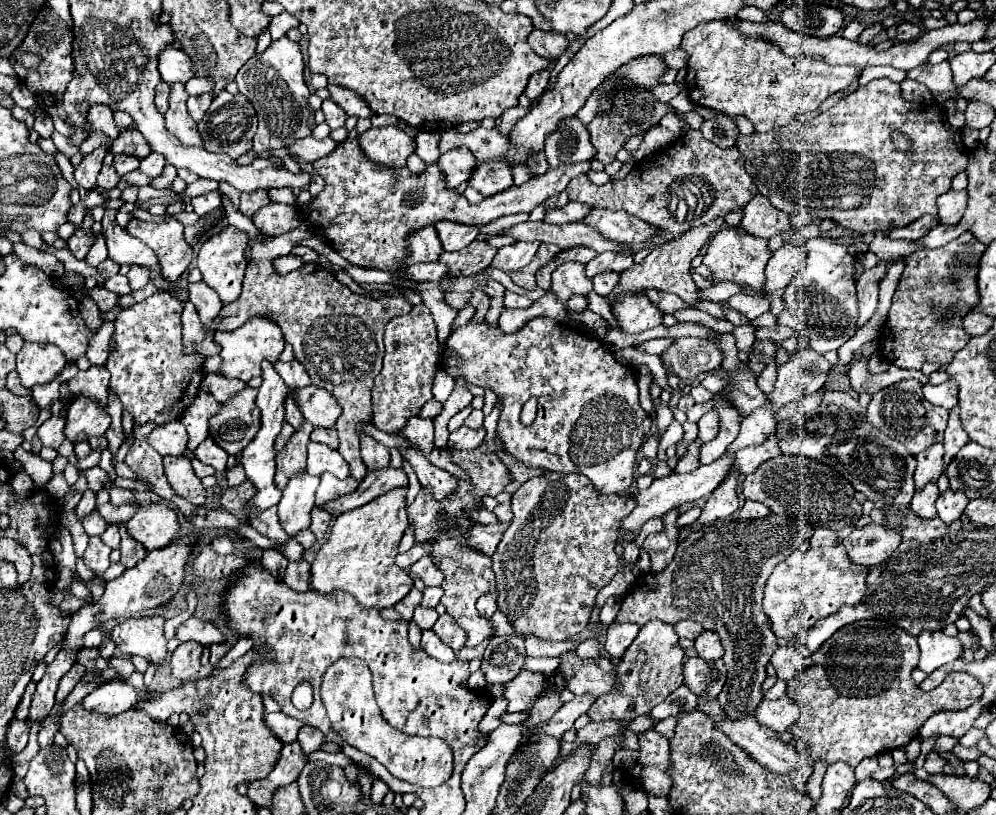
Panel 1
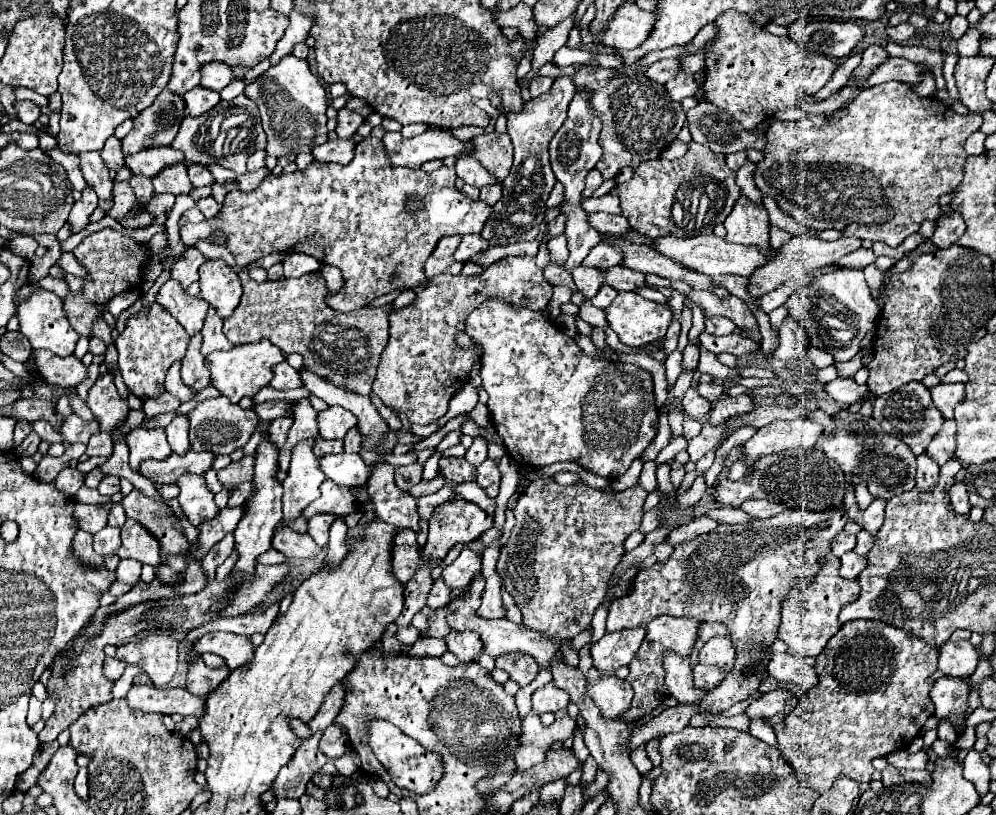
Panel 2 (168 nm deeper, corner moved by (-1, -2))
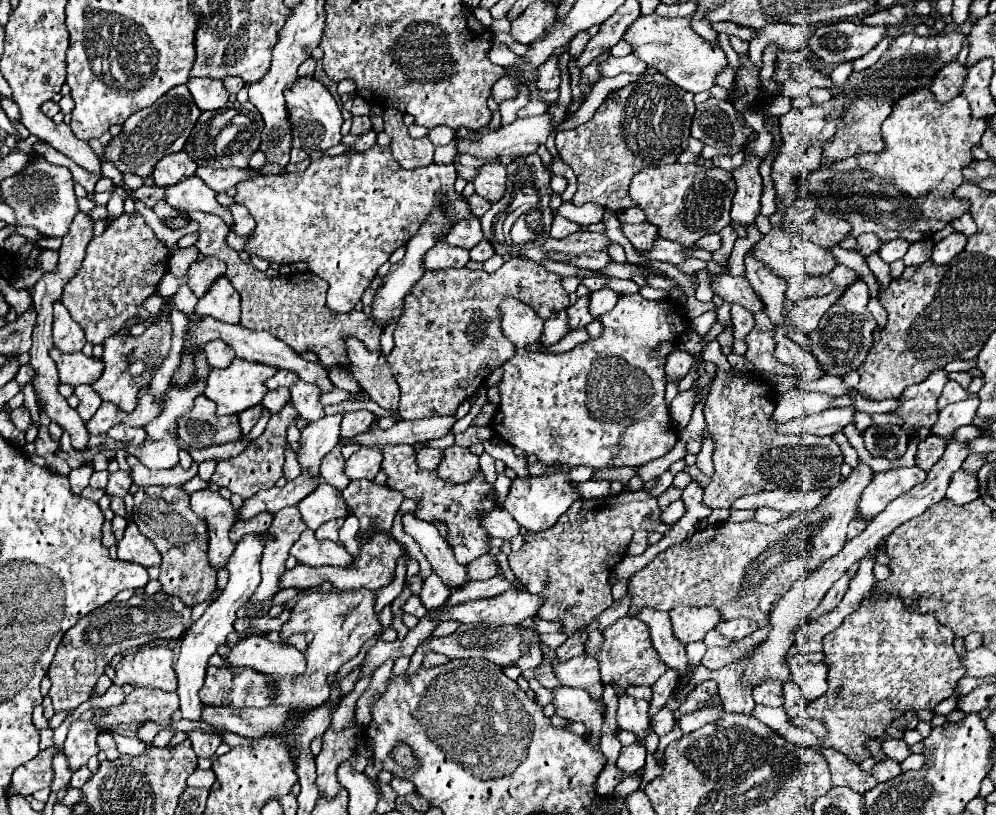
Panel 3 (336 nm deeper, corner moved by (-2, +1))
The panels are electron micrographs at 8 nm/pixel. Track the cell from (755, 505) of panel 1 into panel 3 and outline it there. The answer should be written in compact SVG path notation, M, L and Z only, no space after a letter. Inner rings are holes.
M773 490L773 492L757 492L749 496L741 496L731 508L735 510L745 510L745 508L775 508L783 512L797 512L797 510L813 510L817 504L823 500L825 492L823 490L811 490L811 492L801 492L801 490Z

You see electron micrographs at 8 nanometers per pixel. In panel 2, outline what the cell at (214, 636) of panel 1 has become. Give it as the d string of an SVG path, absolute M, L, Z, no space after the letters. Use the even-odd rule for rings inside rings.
M214 631L214 633L200 637L192 647L196 647L196 651L200 653L216 653L224 657L230 669L248 663L254 653L254 647L250 645L246 635L222 633L222 631Z

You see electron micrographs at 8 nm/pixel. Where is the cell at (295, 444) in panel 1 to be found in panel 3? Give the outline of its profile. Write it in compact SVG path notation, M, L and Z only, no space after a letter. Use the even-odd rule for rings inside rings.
M297 380L293 384L293 388L289 388L289 390L291 390L291 402L295 404L301 418L305 418L309 422L315 422L315 420L325 416L323 404L319 402L323 392L321 392L321 388L317 388L317 384Z

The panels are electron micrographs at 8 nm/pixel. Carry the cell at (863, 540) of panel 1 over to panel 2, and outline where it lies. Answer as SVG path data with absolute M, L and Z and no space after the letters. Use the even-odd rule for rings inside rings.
M848 551L840 557L842 561L842 567L840 567L840 575L846 577L846 579L856 579L864 567L866 567L866 559L862 555L858 555L856 551Z

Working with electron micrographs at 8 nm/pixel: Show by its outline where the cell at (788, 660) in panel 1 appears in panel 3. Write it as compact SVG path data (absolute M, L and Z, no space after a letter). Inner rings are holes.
M795 656L789 662L791 680L801 688L807 702L823 696L827 692L827 666L823 662L813 664L803 656Z

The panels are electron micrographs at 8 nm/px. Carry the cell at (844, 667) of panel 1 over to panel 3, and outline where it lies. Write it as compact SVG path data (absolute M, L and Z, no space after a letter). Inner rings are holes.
M873 586L869 596L861 600L861 608L847 616L839 628L835 628L823 640L825 664L829 666L829 690L807 704L805 714L823 722L829 730L823 740L825 748L833 748L843 752L853 762L861 762L869 758L869 750L865 748L867 740L883 738L887 726L901 718L907 710L929 710L934 708L953 694L957 682L965 676L965 668L953 650L953 632L939 624L939 620L931 614L915 614L905 608L901 596L897 592L887 592L885 588Z

